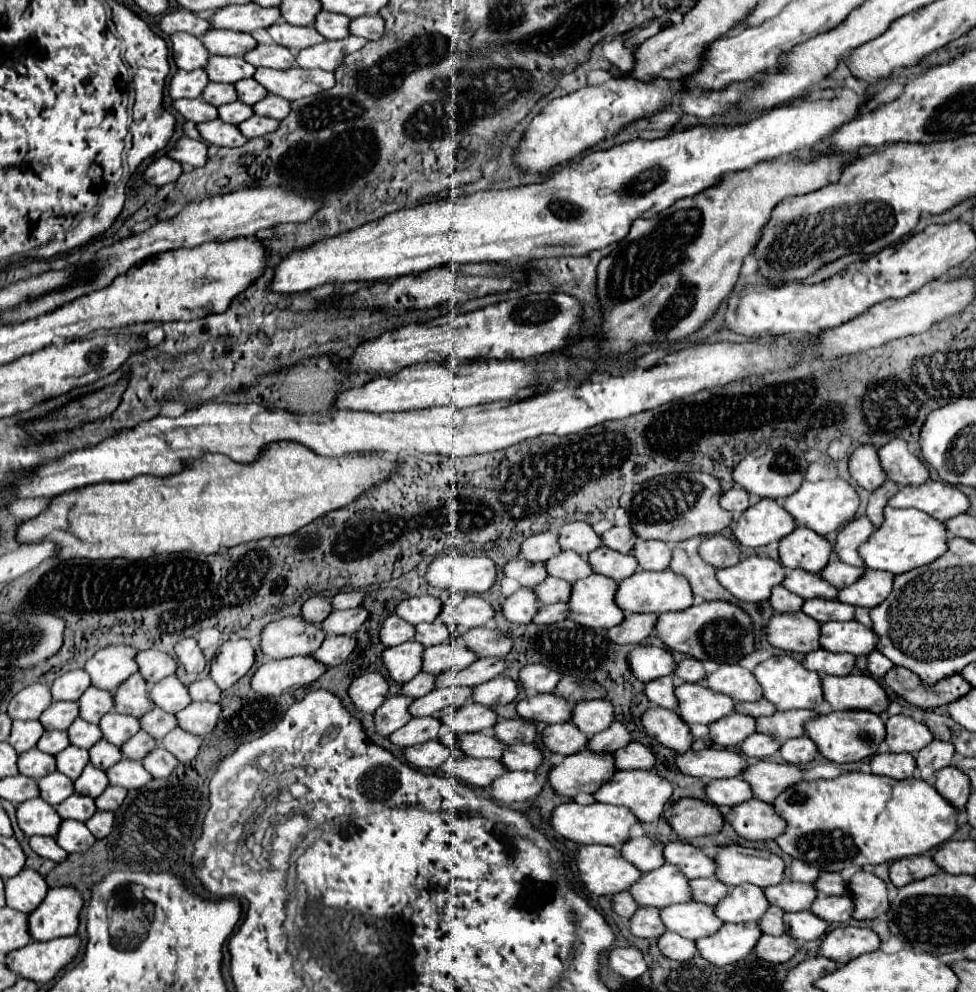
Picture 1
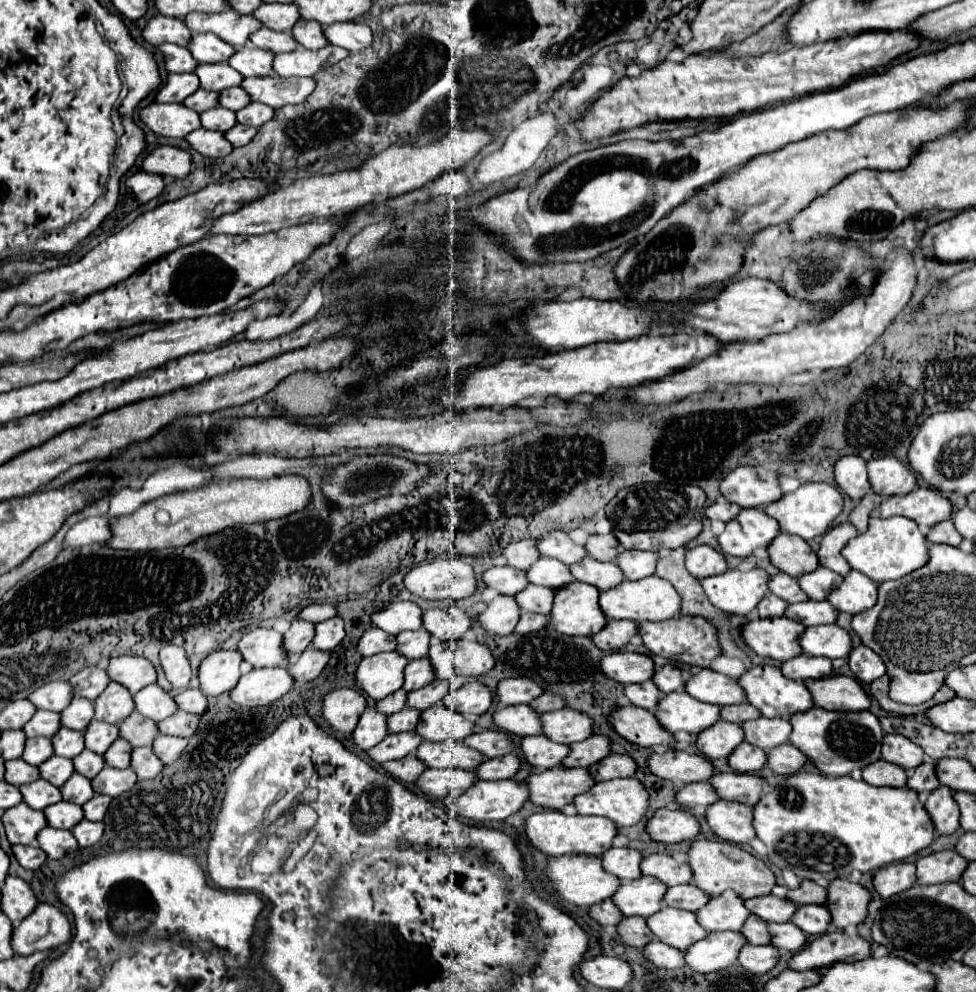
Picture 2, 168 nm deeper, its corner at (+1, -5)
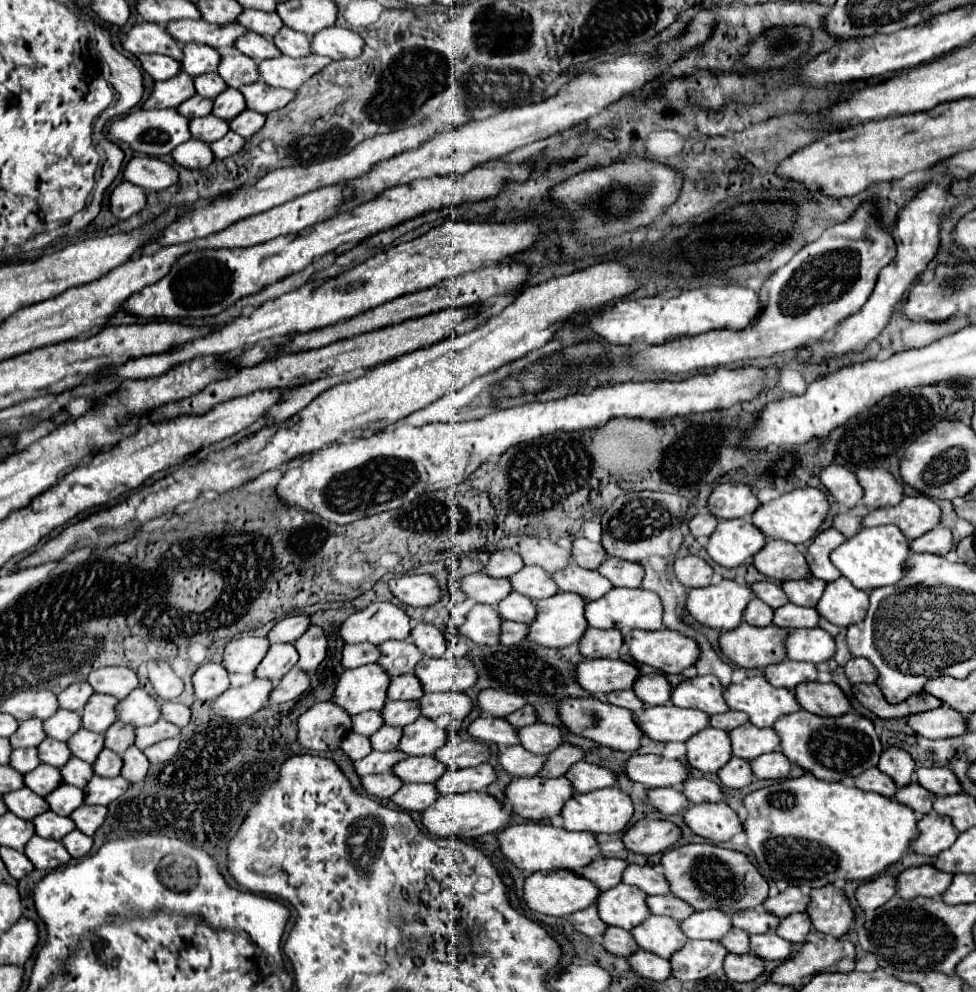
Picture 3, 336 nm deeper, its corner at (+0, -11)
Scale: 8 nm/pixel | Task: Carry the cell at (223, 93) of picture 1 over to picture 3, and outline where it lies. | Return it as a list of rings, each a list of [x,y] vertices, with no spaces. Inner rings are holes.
[[[193,95],[193,97],[187,99],[183,105],[177,107],[177,111],[183,113],[183,117],[187,117],[187,119],[205,117],[205,115],[211,113],[211,109],[213,109],[213,101],[201,97],[201,95]]]

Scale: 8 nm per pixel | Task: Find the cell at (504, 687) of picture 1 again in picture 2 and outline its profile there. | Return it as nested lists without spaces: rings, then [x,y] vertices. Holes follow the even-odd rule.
[[[470,681],[454,691],[448,691],[444,697],[444,705],[458,715],[482,715],[492,703],[492,693],[480,681]]]

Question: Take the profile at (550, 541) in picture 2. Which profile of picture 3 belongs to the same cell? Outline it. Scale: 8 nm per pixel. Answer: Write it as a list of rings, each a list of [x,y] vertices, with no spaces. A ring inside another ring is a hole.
[[[525,537],[519,543],[519,553],[525,565],[539,565],[547,573],[557,573],[571,563],[571,553],[545,537]]]

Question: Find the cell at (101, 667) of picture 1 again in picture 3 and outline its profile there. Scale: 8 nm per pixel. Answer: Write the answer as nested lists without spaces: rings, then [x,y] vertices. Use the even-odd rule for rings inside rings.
[[[79,681],[79,683],[69,685],[65,691],[61,691],[61,693],[57,695],[57,699],[59,699],[59,705],[61,705],[63,709],[81,711],[81,709],[87,705],[87,701],[89,701],[89,697],[91,697],[93,693],[95,693],[95,691],[91,689],[91,685],[89,685],[87,681]]]

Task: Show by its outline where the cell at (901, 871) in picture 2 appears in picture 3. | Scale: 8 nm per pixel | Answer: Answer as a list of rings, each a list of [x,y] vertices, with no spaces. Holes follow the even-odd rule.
[[[881,875],[877,879],[871,879],[867,883],[861,883],[857,889],[857,901],[861,909],[877,909],[885,905],[891,897],[897,895],[897,877]]]

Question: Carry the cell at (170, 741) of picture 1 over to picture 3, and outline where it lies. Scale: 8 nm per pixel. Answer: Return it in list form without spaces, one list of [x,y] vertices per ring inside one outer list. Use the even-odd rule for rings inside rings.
[[[167,739],[167,741],[159,741],[151,747],[147,747],[143,753],[147,755],[147,759],[153,765],[161,765],[161,763],[169,761],[177,751],[179,751],[179,739]]]

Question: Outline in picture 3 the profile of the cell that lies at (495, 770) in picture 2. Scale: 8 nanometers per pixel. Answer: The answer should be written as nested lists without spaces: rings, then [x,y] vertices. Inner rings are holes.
[[[483,763],[479,767],[471,769],[457,769],[457,771],[447,771],[439,781],[437,789],[441,795],[451,795],[451,793],[467,793],[467,791],[483,791],[497,779],[497,771],[489,765]]]

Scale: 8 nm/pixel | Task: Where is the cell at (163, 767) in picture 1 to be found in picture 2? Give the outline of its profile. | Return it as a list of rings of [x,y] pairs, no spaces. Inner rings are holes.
[[[134,747],[130,755],[130,767],[138,775],[138,779],[154,779],[164,763],[152,753],[152,747]]]

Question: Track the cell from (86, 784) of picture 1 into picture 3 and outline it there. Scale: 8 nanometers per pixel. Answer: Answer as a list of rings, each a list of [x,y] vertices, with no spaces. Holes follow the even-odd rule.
[[[61,783],[59,789],[49,793],[45,799],[47,799],[51,811],[55,811],[57,815],[71,815],[77,807],[83,805],[83,791],[75,785]]]

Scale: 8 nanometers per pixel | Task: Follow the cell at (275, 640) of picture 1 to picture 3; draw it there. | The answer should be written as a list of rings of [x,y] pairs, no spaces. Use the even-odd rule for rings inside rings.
[[[239,637],[227,643],[223,653],[223,665],[229,673],[253,675],[257,665],[267,655],[269,641],[265,637]]]

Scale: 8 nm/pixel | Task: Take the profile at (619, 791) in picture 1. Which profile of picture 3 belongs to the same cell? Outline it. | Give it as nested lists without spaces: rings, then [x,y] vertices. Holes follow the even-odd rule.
[[[607,787],[607,789],[597,789],[591,793],[575,793],[563,807],[561,811],[563,817],[563,827],[569,831],[591,831],[591,833],[621,833],[629,819],[633,817],[633,803],[631,797],[621,791],[619,787]]]

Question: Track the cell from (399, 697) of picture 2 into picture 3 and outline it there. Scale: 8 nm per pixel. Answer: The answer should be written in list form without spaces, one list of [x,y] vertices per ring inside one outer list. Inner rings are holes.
[[[365,711],[353,717],[353,731],[363,735],[373,735],[383,725],[381,711]]]

